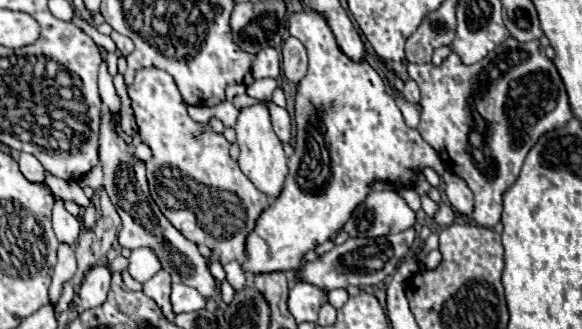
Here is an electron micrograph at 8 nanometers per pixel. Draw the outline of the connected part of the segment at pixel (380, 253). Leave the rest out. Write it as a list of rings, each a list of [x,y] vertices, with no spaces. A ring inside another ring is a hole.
[[[414,226],[408,228],[406,232],[388,234],[382,238],[348,238],[342,246],[334,246],[330,252],[318,256],[314,262],[304,262],[296,278],[322,288],[326,294],[334,288],[346,288],[350,284],[370,288],[374,284],[384,282],[398,268],[398,264],[410,252],[414,240],[416,240]]]

